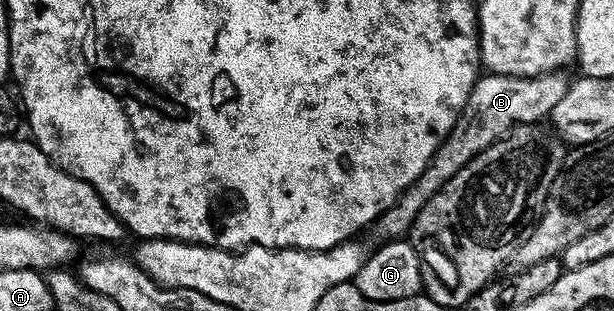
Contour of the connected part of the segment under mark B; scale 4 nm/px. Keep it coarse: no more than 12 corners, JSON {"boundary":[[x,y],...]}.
{"boundary":[[566,71],[480,75],[431,165],[373,225],[403,238],[477,154],[565,98]]}

